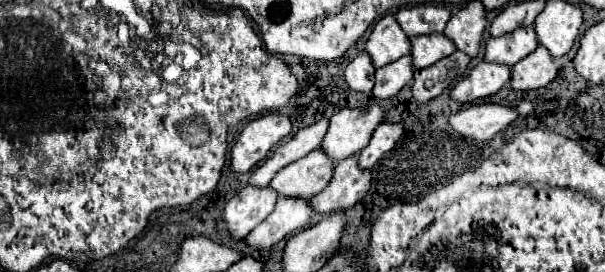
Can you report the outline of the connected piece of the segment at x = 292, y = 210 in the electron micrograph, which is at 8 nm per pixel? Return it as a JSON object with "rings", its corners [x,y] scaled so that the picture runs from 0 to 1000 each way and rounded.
{"rings":[[[461,721],[455,772],[431,816],[418,853],[402,875],[402,897],[415,919],[445,919],[458,890],[464,890],[478,853],[501,846],[517,794],[511,750],[498,728],[471,728]]]}

